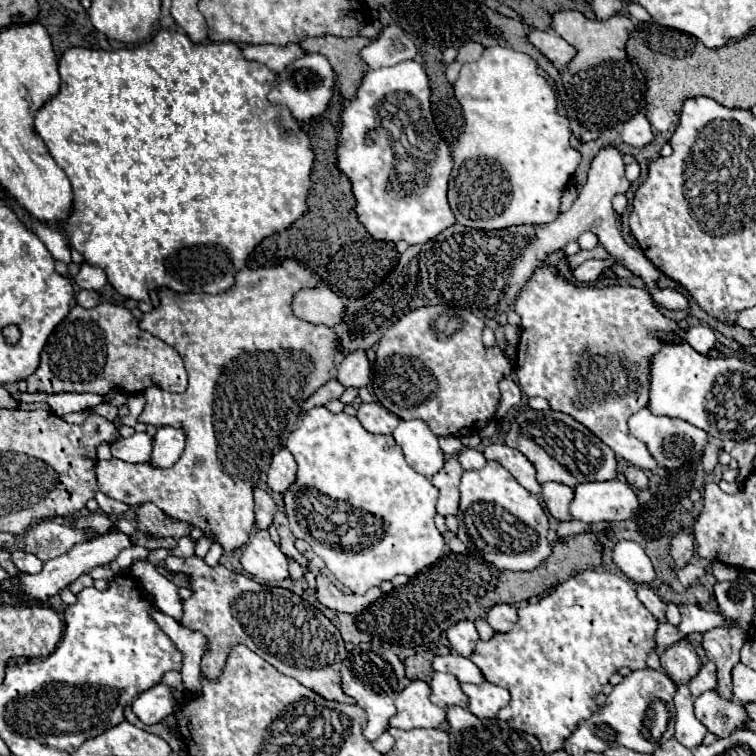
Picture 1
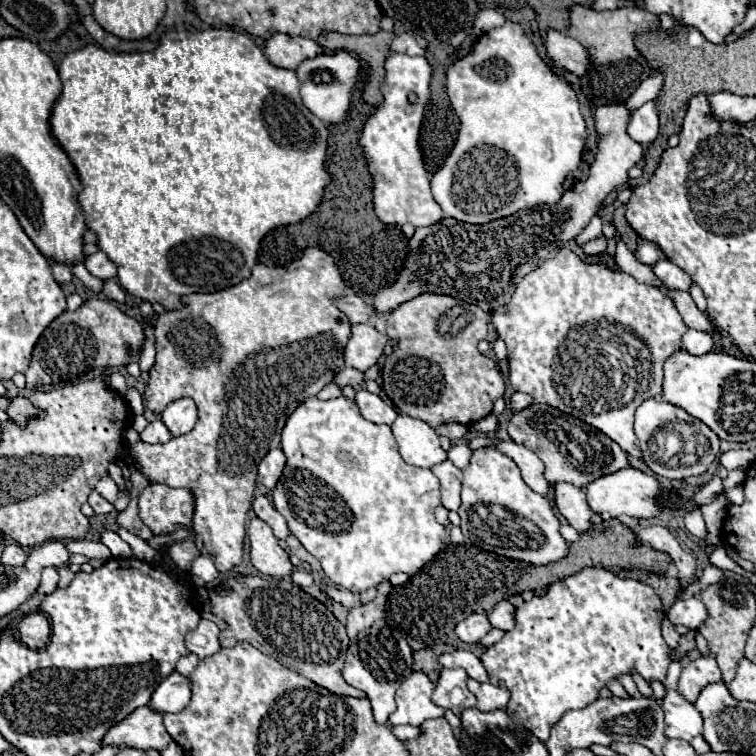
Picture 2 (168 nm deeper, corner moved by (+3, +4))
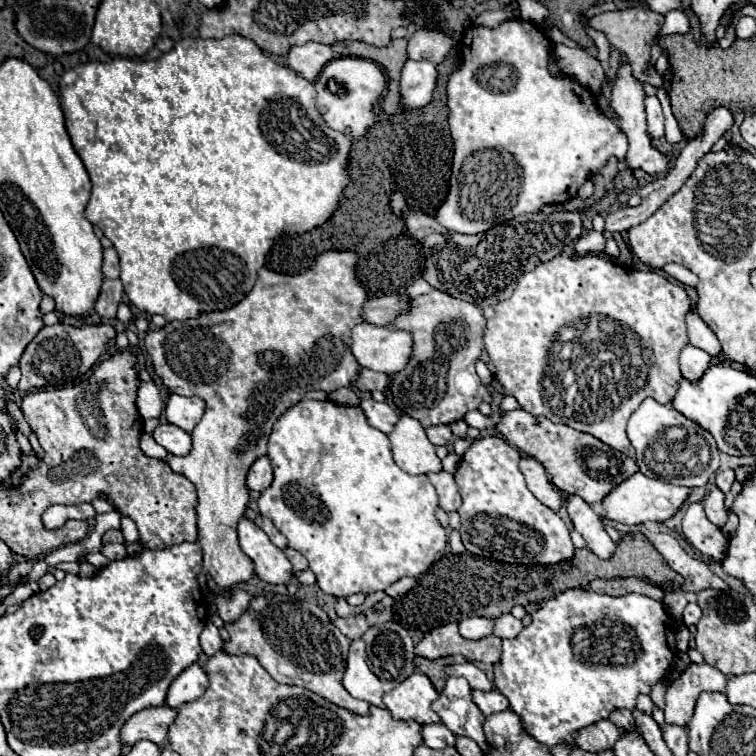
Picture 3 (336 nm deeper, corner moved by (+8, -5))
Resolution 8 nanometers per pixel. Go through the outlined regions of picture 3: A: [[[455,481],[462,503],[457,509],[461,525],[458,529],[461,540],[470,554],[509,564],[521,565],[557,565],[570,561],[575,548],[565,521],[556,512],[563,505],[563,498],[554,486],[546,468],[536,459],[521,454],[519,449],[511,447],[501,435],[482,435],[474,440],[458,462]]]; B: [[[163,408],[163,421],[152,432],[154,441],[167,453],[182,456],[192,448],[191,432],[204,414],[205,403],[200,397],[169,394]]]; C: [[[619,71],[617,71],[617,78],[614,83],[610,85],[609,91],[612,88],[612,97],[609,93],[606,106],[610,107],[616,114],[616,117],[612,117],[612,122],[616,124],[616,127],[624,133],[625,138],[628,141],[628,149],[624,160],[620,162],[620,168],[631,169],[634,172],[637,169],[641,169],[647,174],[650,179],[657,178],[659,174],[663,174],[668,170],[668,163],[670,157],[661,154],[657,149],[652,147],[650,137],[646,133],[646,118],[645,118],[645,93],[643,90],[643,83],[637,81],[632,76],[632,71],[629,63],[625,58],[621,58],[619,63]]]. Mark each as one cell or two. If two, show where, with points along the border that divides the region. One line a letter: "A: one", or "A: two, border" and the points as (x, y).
A: two, border (521, 454), (518, 467), (523, 476), (525, 486), (542, 503), (555, 512)
B: two, border (163, 421), (169, 422), (190, 433)
C: one

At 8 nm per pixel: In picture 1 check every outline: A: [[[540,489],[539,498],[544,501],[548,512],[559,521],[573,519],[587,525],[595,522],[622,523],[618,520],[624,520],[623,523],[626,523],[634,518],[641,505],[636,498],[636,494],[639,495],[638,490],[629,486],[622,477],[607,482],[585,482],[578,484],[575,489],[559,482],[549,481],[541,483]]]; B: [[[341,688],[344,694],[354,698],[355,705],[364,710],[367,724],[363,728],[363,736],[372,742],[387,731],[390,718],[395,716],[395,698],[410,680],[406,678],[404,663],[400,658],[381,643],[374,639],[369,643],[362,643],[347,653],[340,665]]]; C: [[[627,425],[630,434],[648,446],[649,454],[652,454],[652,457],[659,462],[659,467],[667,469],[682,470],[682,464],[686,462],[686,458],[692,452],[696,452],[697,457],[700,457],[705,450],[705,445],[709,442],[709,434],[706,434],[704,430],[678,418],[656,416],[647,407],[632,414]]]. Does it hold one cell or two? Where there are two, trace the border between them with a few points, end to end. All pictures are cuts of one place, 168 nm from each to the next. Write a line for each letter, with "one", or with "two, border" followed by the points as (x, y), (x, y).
A: two, border (574, 489), (568, 505), (572, 518)
B: one
C: one

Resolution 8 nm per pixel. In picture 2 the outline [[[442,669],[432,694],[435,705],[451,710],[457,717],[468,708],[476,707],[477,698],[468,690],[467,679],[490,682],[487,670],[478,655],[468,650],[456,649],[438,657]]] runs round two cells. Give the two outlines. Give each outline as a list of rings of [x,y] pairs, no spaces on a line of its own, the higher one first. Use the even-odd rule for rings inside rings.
[[[456,649],[454,652],[450,652],[450,654],[439,655],[438,662],[441,663],[442,669],[461,668],[473,680],[477,680],[477,682],[490,682],[487,670],[485,670],[478,655],[468,650]]]
[[[441,669],[432,702],[435,705],[451,710],[457,717],[468,708],[476,707],[477,698],[468,690],[467,679],[470,678],[465,670]]]

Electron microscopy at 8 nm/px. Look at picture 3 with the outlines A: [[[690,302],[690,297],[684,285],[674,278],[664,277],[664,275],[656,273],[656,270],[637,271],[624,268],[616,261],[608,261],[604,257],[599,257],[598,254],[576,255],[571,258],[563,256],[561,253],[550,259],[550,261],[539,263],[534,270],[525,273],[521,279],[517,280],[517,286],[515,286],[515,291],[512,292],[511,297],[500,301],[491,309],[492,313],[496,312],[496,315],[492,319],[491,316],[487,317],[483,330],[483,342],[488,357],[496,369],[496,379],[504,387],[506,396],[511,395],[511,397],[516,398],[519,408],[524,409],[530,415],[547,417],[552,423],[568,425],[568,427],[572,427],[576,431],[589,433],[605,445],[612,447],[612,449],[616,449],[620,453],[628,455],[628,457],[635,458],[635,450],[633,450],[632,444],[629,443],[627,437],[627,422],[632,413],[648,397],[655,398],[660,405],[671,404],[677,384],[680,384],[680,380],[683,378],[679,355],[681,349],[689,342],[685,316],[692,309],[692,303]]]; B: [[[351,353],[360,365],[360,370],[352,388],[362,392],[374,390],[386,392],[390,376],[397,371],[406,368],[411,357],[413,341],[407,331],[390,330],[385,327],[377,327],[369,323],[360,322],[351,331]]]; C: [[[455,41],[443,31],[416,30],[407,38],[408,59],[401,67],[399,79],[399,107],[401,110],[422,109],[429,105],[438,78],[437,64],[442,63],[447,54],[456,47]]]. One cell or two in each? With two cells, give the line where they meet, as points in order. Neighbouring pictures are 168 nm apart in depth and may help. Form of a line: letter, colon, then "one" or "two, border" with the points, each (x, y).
A: one
B: two, border (361, 368), (385, 372), (388, 376)
C: two, border (408, 59), (427, 60), (436, 64)

